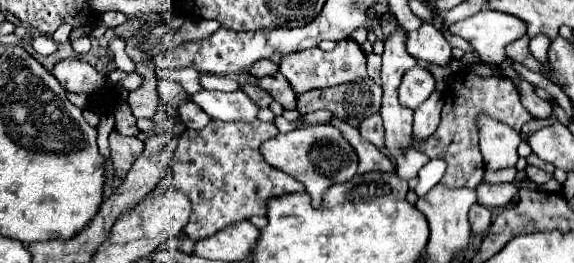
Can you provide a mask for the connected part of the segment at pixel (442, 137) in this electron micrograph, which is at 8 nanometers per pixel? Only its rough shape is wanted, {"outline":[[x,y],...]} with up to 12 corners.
{"outline":[[456,75],[426,141],[446,161],[446,187],[484,177],[476,115],[520,131],[534,117],[510,79]]}

